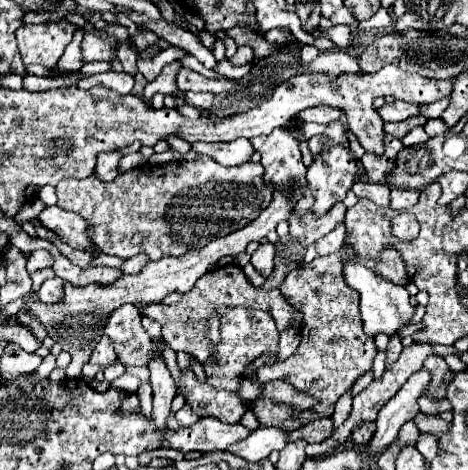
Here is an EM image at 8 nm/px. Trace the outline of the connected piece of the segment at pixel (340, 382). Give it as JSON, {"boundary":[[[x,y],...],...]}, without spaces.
{"boundary":[[[343,250],[337,254],[321,256],[309,262],[305,268],[293,268],[285,282],[281,284],[281,294],[289,300],[289,304],[303,312],[301,326],[301,344],[297,352],[285,362],[273,366],[261,366],[257,370],[259,382],[269,382],[275,378],[283,378],[313,394],[319,404],[313,406],[321,416],[329,418],[333,414],[333,406],[341,394],[345,394],[353,382],[373,366],[373,358],[377,354],[375,338],[367,338],[361,316],[359,316],[359,294],[351,290],[343,282]]]}

